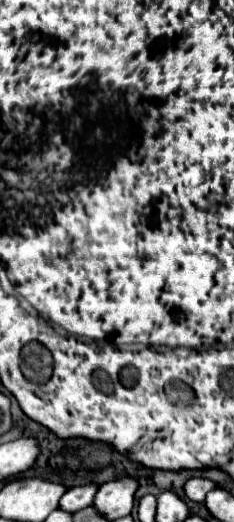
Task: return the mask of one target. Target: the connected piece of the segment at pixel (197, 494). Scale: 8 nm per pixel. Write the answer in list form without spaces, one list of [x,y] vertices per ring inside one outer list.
[[[190,478],[188,484],[184,486],[184,492],[186,492],[186,496],[188,496],[190,500],[194,500],[194,502],[204,502],[206,494],[208,494],[210,490],[214,490],[214,488],[216,488],[216,482],[214,482],[214,480],[208,480],[208,478]]]

